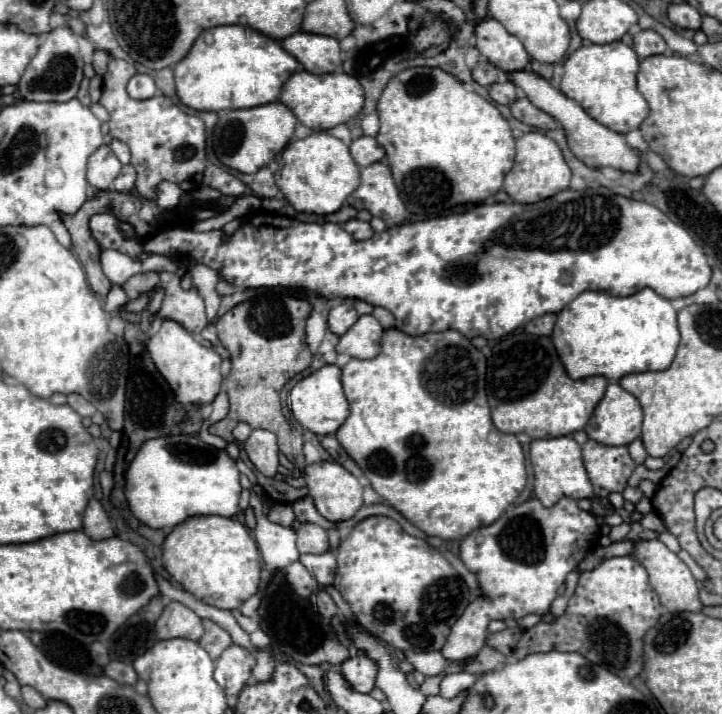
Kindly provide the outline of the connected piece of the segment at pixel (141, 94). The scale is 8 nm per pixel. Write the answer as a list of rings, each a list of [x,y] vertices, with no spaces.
[[[135,73],[127,83],[127,93],[133,99],[151,99],[151,97],[155,97],[159,93],[159,89],[157,89],[151,75]]]

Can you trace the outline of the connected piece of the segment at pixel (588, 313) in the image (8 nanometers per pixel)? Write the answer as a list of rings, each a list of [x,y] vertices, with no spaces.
[[[649,287],[627,297],[613,297],[605,291],[583,291],[557,315],[557,323],[551,335],[551,341],[571,379],[601,375],[615,381],[629,373],[667,369],[675,357],[679,339],[681,335],[677,329],[677,311],[673,309],[669,299],[657,295]]]

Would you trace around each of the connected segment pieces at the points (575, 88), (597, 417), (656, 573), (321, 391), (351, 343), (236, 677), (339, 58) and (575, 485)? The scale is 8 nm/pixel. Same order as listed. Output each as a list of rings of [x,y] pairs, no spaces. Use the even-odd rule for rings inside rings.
[[[621,41],[609,45],[583,45],[567,57],[563,69],[565,73],[561,79],[561,91],[577,101],[595,121],[611,127],[611,131],[629,133],[639,129],[643,119],[649,115],[649,105],[637,91],[635,83],[639,59],[629,45]]]
[[[609,383],[605,397],[595,407],[585,433],[603,445],[629,445],[641,437],[643,411],[635,395],[619,383]]]
[[[659,539],[639,541],[635,545],[633,555],[647,569],[649,583],[657,591],[663,607],[667,607],[669,611],[675,611],[675,613],[679,613],[679,611],[701,611],[703,609],[703,605],[699,601],[699,587],[697,587],[695,577],[691,575],[689,567],[673,551],[669,551]]]
[[[325,365],[319,371],[303,377],[289,393],[291,413],[303,429],[309,429],[315,435],[335,433],[343,421],[349,417],[349,403],[341,387],[341,369],[337,365]]]
[[[361,315],[359,321],[339,337],[337,353],[347,353],[357,359],[371,359],[381,351],[383,327],[373,315]]]
[[[231,645],[215,661],[215,681],[225,689],[229,697],[239,695],[239,691],[251,677],[253,665],[255,665],[255,657],[247,649],[239,645]]]
[[[297,31],[283,39],[287,53],[295,55],[309,73],[335,73],[343,65],[343,53],[337,39]]]
[[[555,437],[555,439],[537,439],[531,441],[529,449],[531,465],[535,471],[535,495],[545,507],[553,507],[561,497],[571,499],[593,499],[595,491],[587,477],[581,459],[581,447],[573,441],[573,437]]]

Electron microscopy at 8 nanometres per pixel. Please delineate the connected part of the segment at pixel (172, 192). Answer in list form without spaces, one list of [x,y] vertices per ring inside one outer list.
[[[163,181],[163,183],[159,183],[159,187],[157,187],[157,205],[159,205],[163,211],[177,209],[177,207],[181,205],[183,193],[185,193],[185,191],[183,191],[177,183]]]

